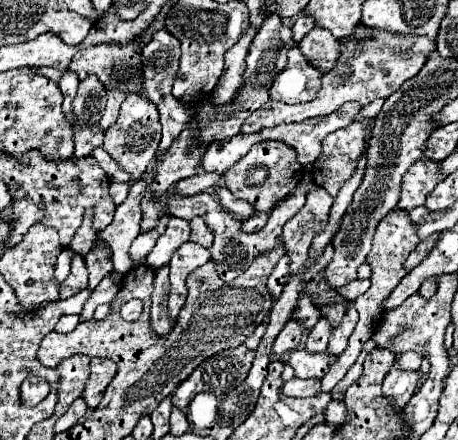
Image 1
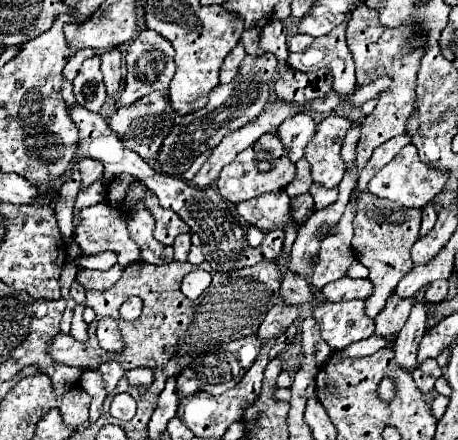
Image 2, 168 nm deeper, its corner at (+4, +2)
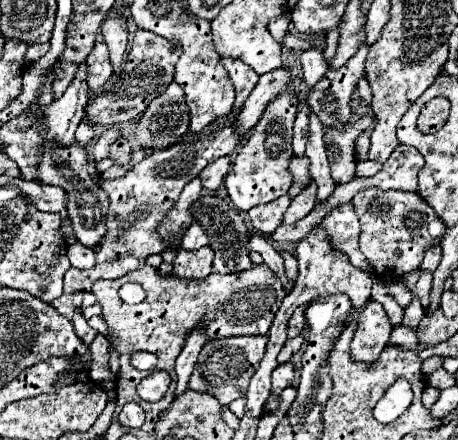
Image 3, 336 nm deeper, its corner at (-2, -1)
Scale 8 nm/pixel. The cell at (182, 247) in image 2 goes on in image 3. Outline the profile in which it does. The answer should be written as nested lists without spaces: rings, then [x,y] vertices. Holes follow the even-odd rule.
[[[192,224],[188,230],[186,230],[186,234],[184,234],[184,238],[182,238],[182,244],[180,244],[180,248],[182,250],[188,250],[188,252],[192,252],[192,250],[200,250],[202,246],[206,246],[208,244],[208,236],[202,232],[202,228],[200,228],[200,224]]]

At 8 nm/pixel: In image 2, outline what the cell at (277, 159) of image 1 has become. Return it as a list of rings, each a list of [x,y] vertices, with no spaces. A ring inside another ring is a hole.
[[[270,131],[270,133],[262,135],[254,145],[240,151],[236,155],[236,159],[222,169],[222,173],[216,181],[216,187],[224,199],[228,199],[232,203],[242,203],[242,201],[254,199],[262,193],[284,189],[294,179],[294,175],[296,175],[296,167],[286,157],[286,149],[278,141],[278,133]]]

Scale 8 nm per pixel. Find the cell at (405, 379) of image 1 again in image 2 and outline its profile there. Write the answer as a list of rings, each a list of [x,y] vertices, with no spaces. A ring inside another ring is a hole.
[[[424,285],[418,293],[416,293],[416,303],[410,311],[410,317],[406,321],[406,325],[402,327],[402,331],[396,337],[396,363],[404,369],[414,369],[416,365],[416,353],[418,353],[418,343],[426,333],[426,301],[424,301],[424,293],[426,293],[428,285]]]

